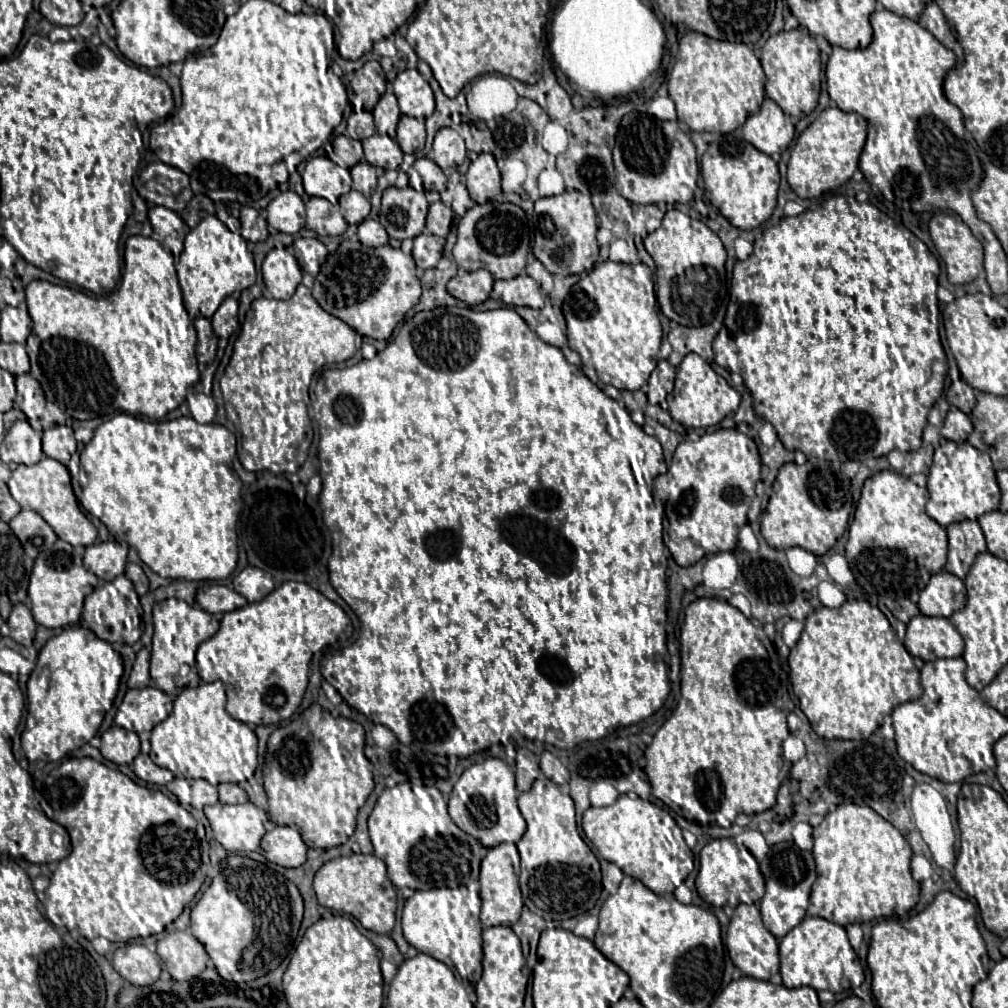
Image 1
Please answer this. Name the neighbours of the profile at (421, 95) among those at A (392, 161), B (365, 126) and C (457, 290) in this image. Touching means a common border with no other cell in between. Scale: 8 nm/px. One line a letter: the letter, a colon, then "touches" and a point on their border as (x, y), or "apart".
A: apart
B: apart
C: apart

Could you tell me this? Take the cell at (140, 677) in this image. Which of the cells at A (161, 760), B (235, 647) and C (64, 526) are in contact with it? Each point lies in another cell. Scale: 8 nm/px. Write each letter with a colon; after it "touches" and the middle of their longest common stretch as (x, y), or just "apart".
A: apart
B: apart
C: apart

